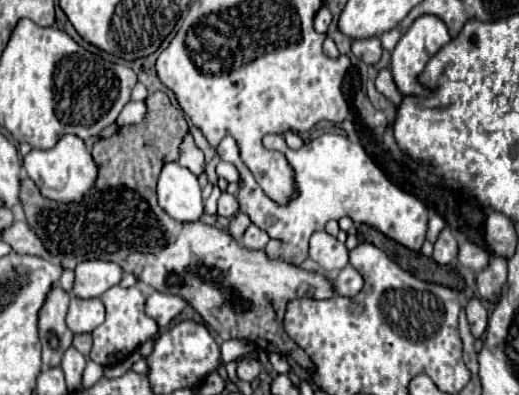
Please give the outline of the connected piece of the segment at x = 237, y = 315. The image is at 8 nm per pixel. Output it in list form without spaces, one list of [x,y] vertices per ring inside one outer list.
[[[158,91],[150,95],[148,99],[148,113],[140,125],[120,127],[116,135],[108,139],[96,141],[92,147],[92,159],[98,167],[98,177],[94,187],[86,193],[82,201],[74,203],[58,203],[50,201],[40,195],[32,179],[22,179],[22,205],[28,219],[28,225],[42,237],[42,241],[48,245],[48,251],[56,257],[60,257],[64,269],[74,269],[78,263],[88,259],[104,259],[104,261],[116,261],[122,265],[126,273],[132,273],[138,277],[138,281],[152,285],[156,291],[178,295],[184,301],[188,301],[196,313],[204,319],[206,325],[222,339],[250,339],[258,347],[266,347],[268,353],[288,355],[292,357],[302,369],[314,371],[314,365],[310,357],[284,333],[282,321],[284,321],[284,309],[292,297],[312,297],[312,299],[330,299],[334,297],[332,281],[316,271],[306,271],[298,265],[292,265],[282,259],[270,259],[262,249],[246,249],[238,245],[238,241],[214,227],[206,225],[202,221],[196,223],[180,223],[172,219],[156,201],[156,181],[162,171],[162,167],[168,161],[178,161],[180,155],[180,143],[184,135],[188,133],[188,123],[184,119],[182,109],[174,107],[166,93]]]

